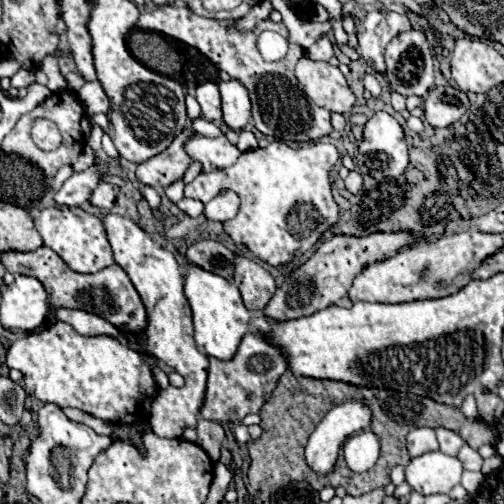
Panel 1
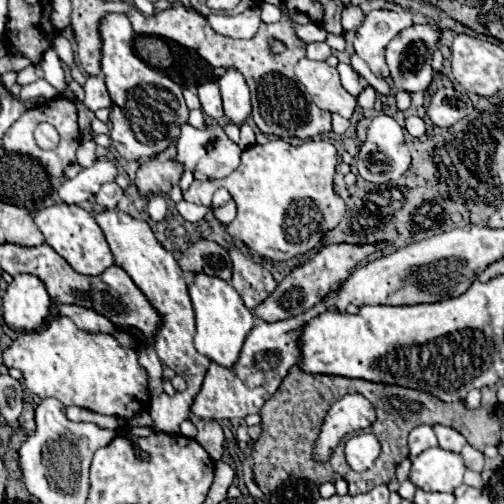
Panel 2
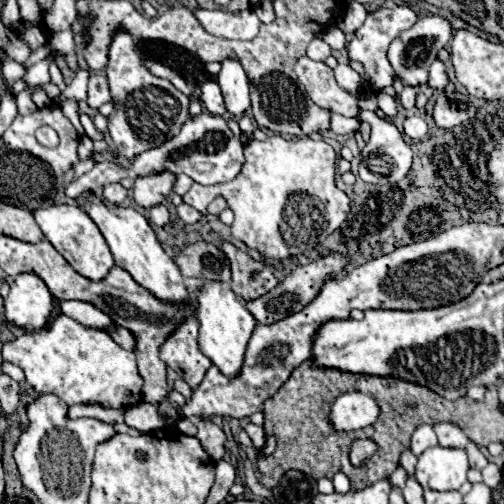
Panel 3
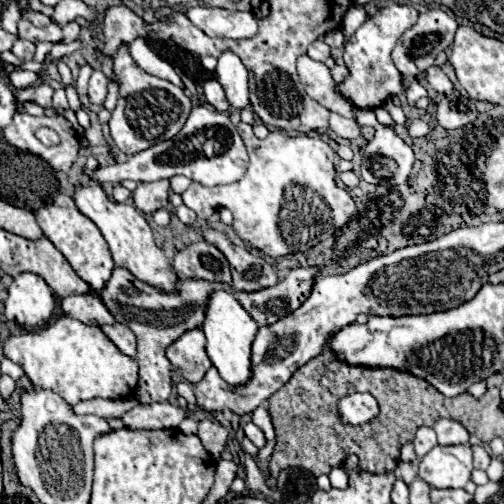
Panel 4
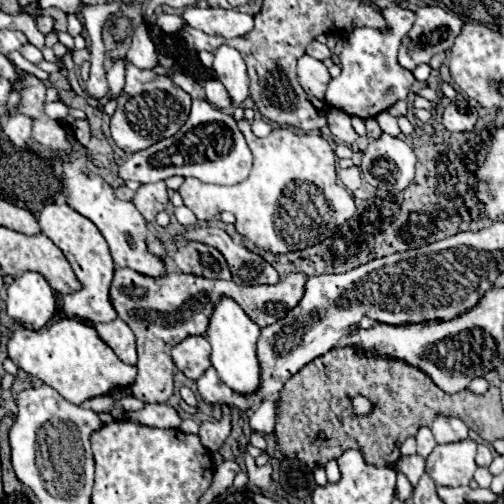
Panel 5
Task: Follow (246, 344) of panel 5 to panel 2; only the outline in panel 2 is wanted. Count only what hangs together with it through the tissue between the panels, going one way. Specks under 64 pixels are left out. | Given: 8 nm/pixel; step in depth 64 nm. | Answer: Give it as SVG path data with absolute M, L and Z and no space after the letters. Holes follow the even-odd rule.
M194 274L194 282L188 286L188 294L196 314L196 350L206 358L230 368L240 354L240 348L254 326L254 314L244 306L240 294L222 278Z

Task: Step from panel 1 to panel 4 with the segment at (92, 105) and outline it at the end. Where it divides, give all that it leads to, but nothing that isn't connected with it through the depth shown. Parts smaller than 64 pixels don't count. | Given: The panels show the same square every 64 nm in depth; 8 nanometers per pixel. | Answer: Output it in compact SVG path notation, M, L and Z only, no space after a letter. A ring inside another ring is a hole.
M94 70L92 72L92 78L90 78L90 86L88 86L88 98L92 104L102 104L106 100L106 94L108 94L108 78L100 72L100 70Z

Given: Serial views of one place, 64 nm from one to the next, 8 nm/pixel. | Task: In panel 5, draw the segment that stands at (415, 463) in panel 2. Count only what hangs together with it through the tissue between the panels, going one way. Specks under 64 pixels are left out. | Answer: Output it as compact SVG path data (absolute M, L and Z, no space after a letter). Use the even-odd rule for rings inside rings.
M462 440L436 446L426 458L426 474L436 486L468 486L476 470L476 442Z

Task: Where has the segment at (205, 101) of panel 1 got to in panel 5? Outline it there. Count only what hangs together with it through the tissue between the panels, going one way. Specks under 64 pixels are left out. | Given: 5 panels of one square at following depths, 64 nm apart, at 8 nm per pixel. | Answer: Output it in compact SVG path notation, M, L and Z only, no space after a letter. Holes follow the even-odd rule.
M208 80L204 84L204 90L206 90L206 100L216 106L216 108L230 108L232 106L232 100L228 100L228 92L226 88L220 84L220 80Z

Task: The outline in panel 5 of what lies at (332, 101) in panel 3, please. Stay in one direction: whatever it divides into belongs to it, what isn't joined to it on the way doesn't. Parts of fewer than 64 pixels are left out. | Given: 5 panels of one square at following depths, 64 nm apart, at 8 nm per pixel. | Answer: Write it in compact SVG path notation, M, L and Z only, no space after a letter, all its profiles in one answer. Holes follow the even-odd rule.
M304 54L300 60L298 60L298 78L300 78L300 84L302 88L324 102L324 92L328 88L328 82L330 82L330 74L328 74L328 68L316 60L316 58L310 58L308 54Z

